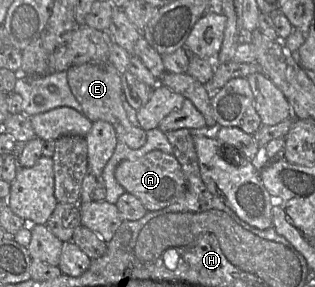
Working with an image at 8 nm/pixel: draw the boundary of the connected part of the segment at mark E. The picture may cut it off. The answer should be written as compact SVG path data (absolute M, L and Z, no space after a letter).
M108 61L106 63L84 63L73 65L67 71L68 84L72 94L82 107L82 113L91 121L103 120L110 123L121 140L131 149L138 149L146 142L146 131L134 126L122 105L120 73Z

